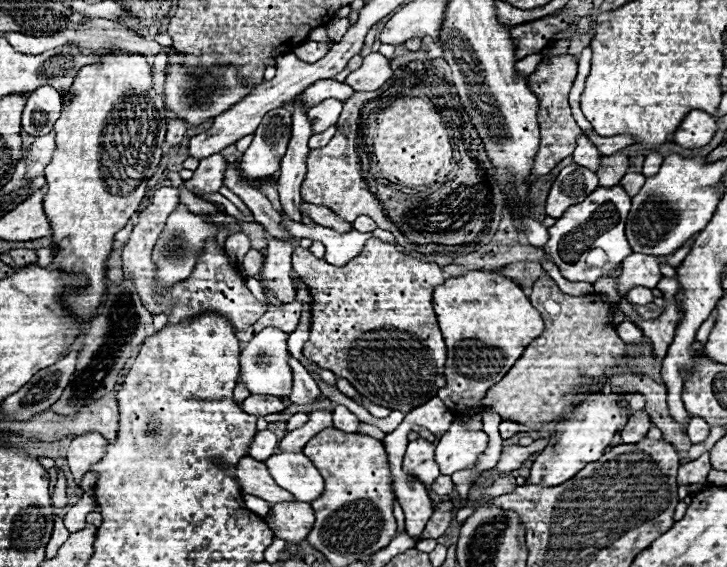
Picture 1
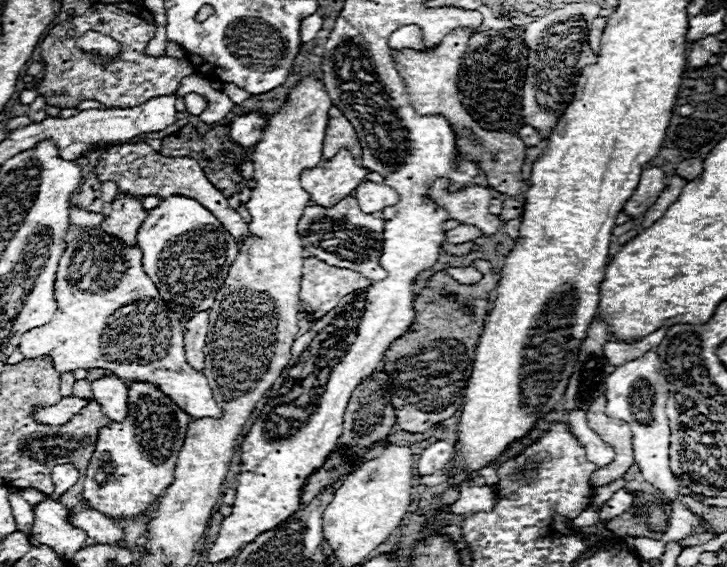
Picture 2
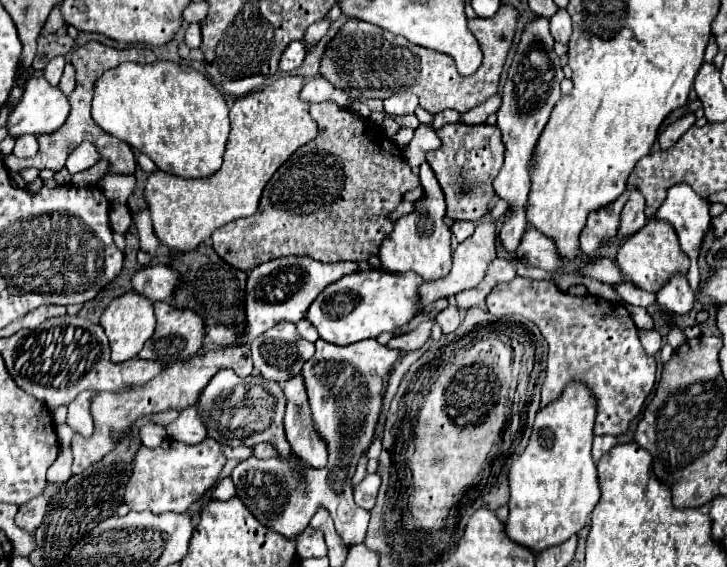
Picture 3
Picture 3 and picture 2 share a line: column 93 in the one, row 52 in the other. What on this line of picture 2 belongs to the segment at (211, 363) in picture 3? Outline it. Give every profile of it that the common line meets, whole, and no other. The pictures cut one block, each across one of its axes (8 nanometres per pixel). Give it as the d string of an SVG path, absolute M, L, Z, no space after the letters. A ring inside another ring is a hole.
M482 26L476 30L456 28L454 32L450 32L448 36L442 38L440 48L434 54L418 54L414 50L402 50L402 52L394 54L394 62L396 62L396 70L400 72L400 76L406 82L412 108L416 108L416 112L420 116L432 116L432 114L438 116L440 114L452 126L452 130L456 134L456 160L458 162L474 160L478 164L480 172L484 172L484 176L488 178L488 186L492 190L506 194L506 196L518 196L524 192L524 186L526 186L526 180L522 178L522 166L526 160L524 142L516 134L484 130L468 114L468 110L464 108L464 104L460 100L460 92L458 92L456 78L458 78L458 70L462 66L464 52L468 48L468 40L480 30L482 30Z

